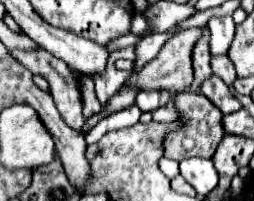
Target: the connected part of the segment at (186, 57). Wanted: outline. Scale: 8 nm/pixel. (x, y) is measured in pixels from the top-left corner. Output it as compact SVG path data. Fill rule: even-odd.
M188 29L172 37L160 53L144 65L142 71L132 73L132 77L124 83L128 87L136 87L140 91L156 91L156 89L174 89L182 91L192 83L192 43L200 37L200 29Z

